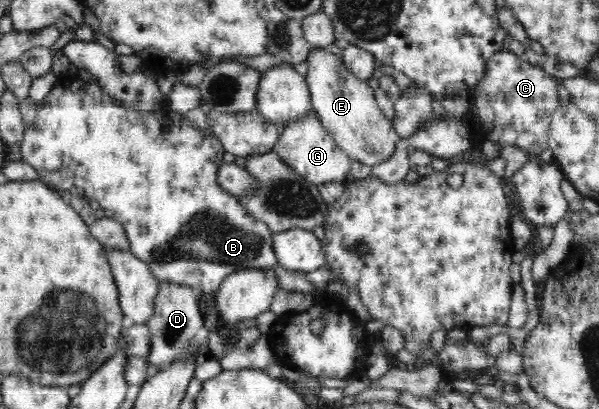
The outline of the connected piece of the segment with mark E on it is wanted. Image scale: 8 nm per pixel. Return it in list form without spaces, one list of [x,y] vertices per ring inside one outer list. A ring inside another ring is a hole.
[[[312,47],[309,50],[307,65],[305,79],[310,91],[312,111],[332,135],[337,146],[348,153],[352,160],[371,167],[387,161],[401,138],[378,107],[374,89],[368,85],[368,80],[353,76],[342,57],[326,51],[324,47]]]

